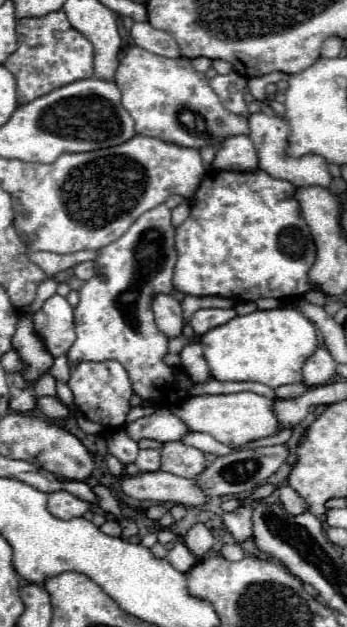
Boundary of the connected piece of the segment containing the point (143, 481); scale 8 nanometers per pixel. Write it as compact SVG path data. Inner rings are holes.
M154 471L138 477L122 477L122 491L134 499L150 499L158 503L178 503L184 507L198 507L208 503L204 491L194 479L176 477L172 473Z

